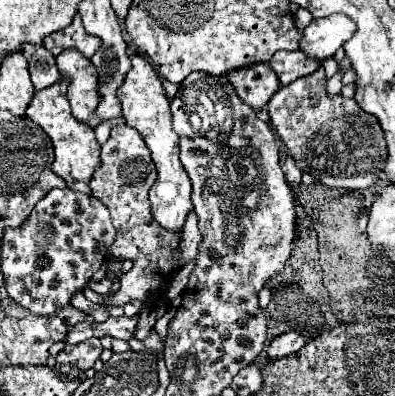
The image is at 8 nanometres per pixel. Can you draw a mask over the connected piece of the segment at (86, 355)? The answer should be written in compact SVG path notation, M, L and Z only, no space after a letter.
M90 339L90 341L82 341L78 345L66 345L66 349L56 355L56 361L58 363L70 363L70 365L84 371L96 363L100 353L102 353L100 339Z

